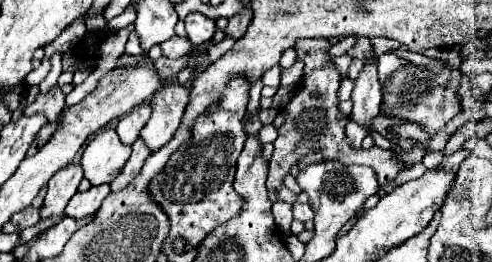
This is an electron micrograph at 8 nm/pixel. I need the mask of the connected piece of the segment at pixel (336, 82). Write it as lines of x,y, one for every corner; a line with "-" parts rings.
302,39
300,43
296,43
296,59
300,59
304,63
304,75
302,75
300,85
292,91
288,105
280,111
284,115
284,123
278,129
278,137
274,141
270,173
266,179
266,189
268,189
270,201
278,201
278,199
286,201
286,203
296,201
296,193
292,193
290,189
284,187
284,175
290,173
290,169
294,165
298,165
298,161
302,157
312,155
312,153
320,153
322,159
340,161
344,165
350,165
350,163
370,165
370,167
374,167
374,171
378,175
378,183
382,187
390,185
400,175
400,171
406,169
406,167
400,167
400,163
396,163
396,157
390,150
373,146
369,149
361,148
358,151
352,151
352,147
348,145
344,127
350,117
340,113
340,109
338,109
340,99
338,99
336,91
340,87
342,75
338,73
338,69
334,67
334,63
330,59
330,53
328,53
330,47
332,47
332,43
328,39

